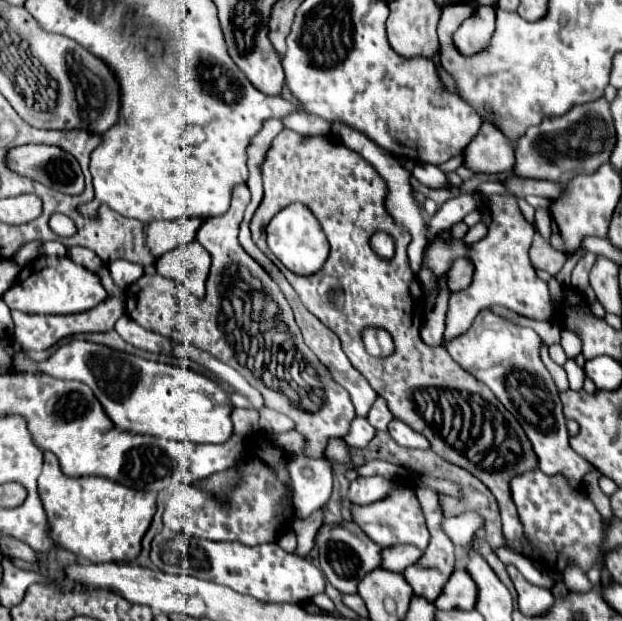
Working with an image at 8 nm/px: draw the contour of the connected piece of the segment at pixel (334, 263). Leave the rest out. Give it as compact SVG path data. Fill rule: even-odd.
M282 130L274 138L268 154L264 156L260 170L262 170L262 178L264 178L264 198L262 198L254 218L250 222L252 240L256 242L256 246L268 258L272 256L272 252L266 244L264 228L270 222L270 218L276 212L280 212L282 208L286 208L288 204L302 202L304 206L308 206L312 210L312 214L318 218L318 222L328 238L328 244L330 244L330 254L328 254L322 270L314 275L301 276L284 268L284 266L280 266L280 270L288 278L288 282L298 292L302 304L322 324L326 324L330 330L334 330L334 334L340 338L342 348L344 348L346 356L350 358L350 362L354 364L354 368L368 380L378 396L388 402L388 408L394 414L394 418L398 418L398 420L406 422L408 426L412 426L414 430L422 432L432 442L432 450L438 456L442 456L444 460L448 460L460 468L466 468L470 474L474 474L480 482L484 482L490 488L490 492L494 494L494 498L498 502L500 516L502 516L502 530L504 530L510 546L518 552L524 552L534 562L540 562L536 552L526 550L526 546L520 538L522 526L518 522L518 514L516 514L514 502L510 498L510 488L508 488L508 482L512 476L536 468L536 454L534 454L524 430L516 428L516 434L510 434L508 444L506 444L506 426L510 426L510 420L506 418L504 426L496 426L498 422L492 422L492 418L490 418L490 426L494 430L494 444L488 446L488 450L480 462L468 460L460 450L452 448L442 438L442 434L438 430L434 430L436 406L430 402L432 390L446 388L446 390L456 390L460 394L478 394L480 398L490 398L490 400L496 400L496 396L492 394L492 390L484 382L472 378L472 374L468 374L464 368L460 368L450 358L450 354L444 346L432 348L422 342L422 338L418 334L418 326L414 324L414 308L418 308L418 312L422 310L418 300L424 300L422 298L424 292L422 292L418 280L414 286L416 274L412 272L410 260L406 254L406 248L412 242L412 236L408 234L408 230L394 224L394 220L390 218L390 214L384 208L384 198L388 192L384 178L380 178L380 174L376 174L376 170L368 162L364 162L364 158L360 158L360 154L356 154L348 146L330 142L328 138L322 138L322 136L306 138L306 142L304 142L300 138L300 134L296 134L292 130ZM378 230L388 232L394 238L396 252L390 260L380 258L370 248L370 238ZM372 320L386 320L386 328L388 328L388 332L392 332L394 344L398 344L398 350L392 354L392 358L382 360L382 358L374 358L366 352L360 334L368 324L372 324ZM506 448L508 448L508 454L514 452L512 458L508 458ZM494 462L502 462L502 464L498 468L488 468Z

